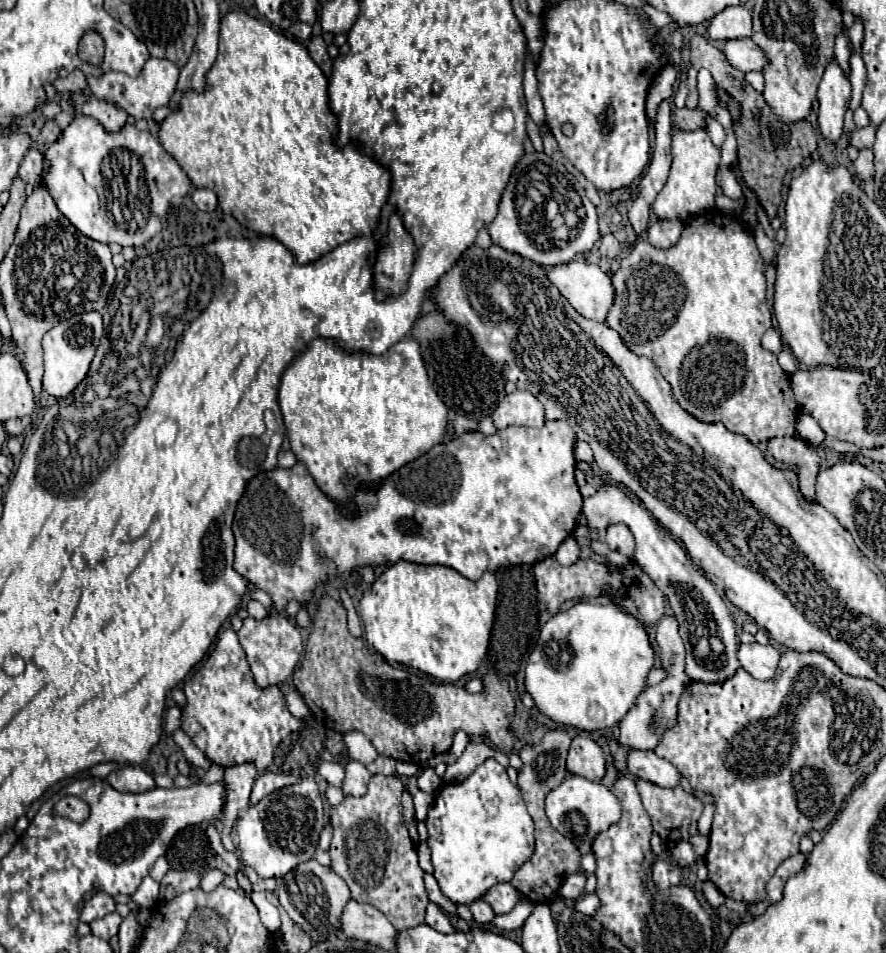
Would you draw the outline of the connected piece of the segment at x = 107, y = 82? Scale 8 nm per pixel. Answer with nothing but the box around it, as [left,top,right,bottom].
[87,57,179,121]

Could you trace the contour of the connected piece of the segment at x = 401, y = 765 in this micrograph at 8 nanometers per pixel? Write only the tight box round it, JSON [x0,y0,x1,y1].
[396,761,420,777]

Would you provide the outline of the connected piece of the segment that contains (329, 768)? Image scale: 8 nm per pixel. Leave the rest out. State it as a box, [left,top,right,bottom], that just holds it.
[319,761,345,787]

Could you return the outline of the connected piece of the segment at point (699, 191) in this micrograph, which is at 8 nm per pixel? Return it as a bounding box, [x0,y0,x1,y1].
[651,127,721,221]

